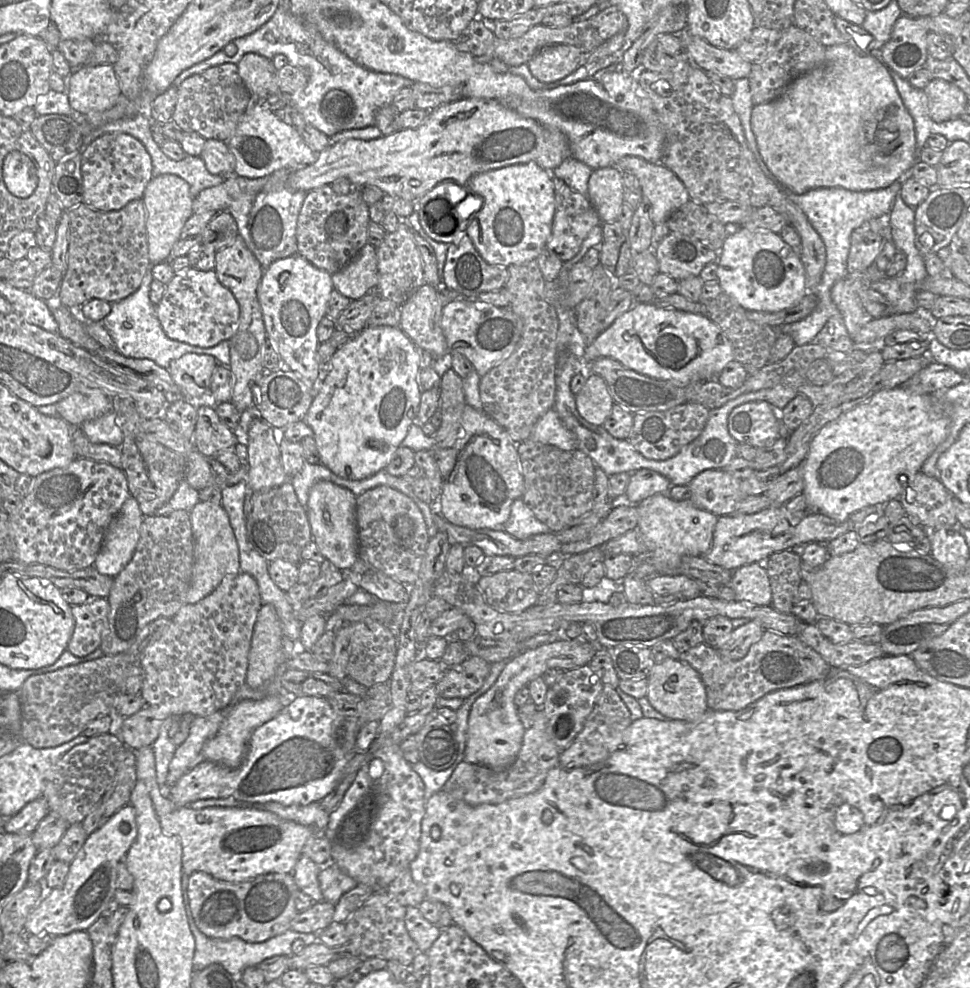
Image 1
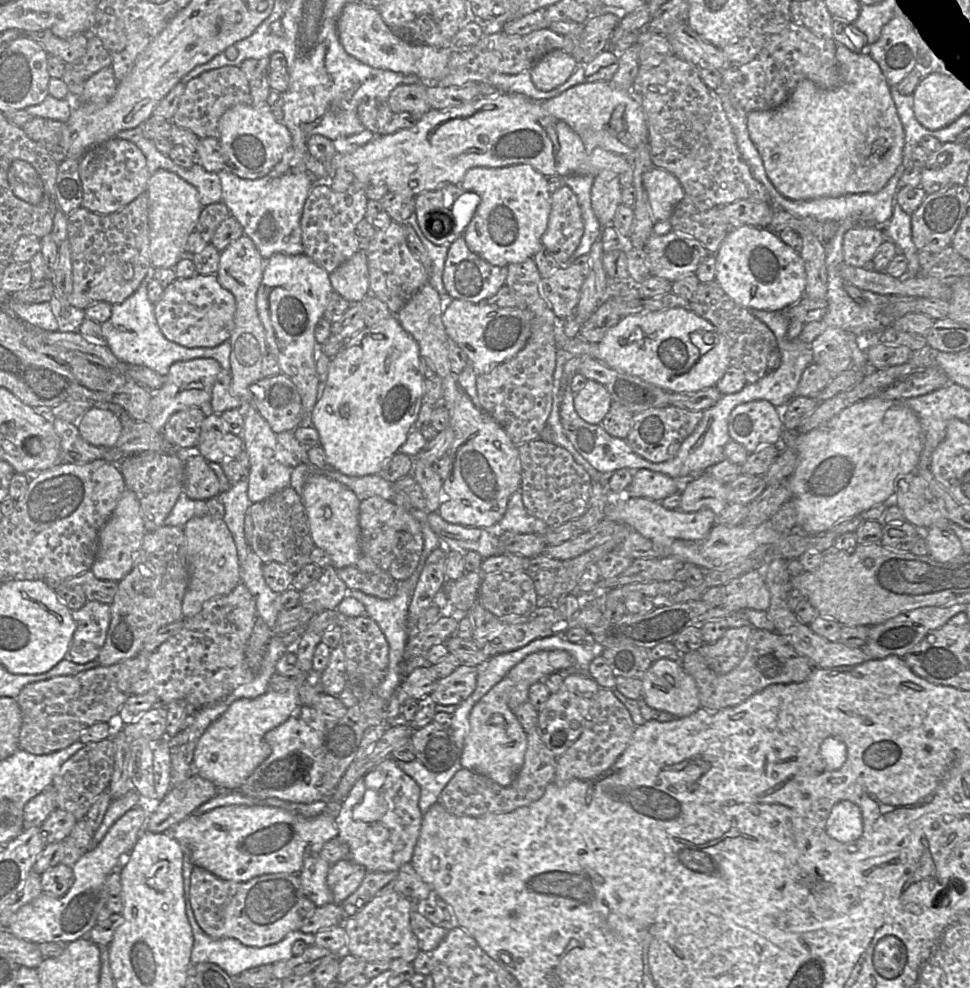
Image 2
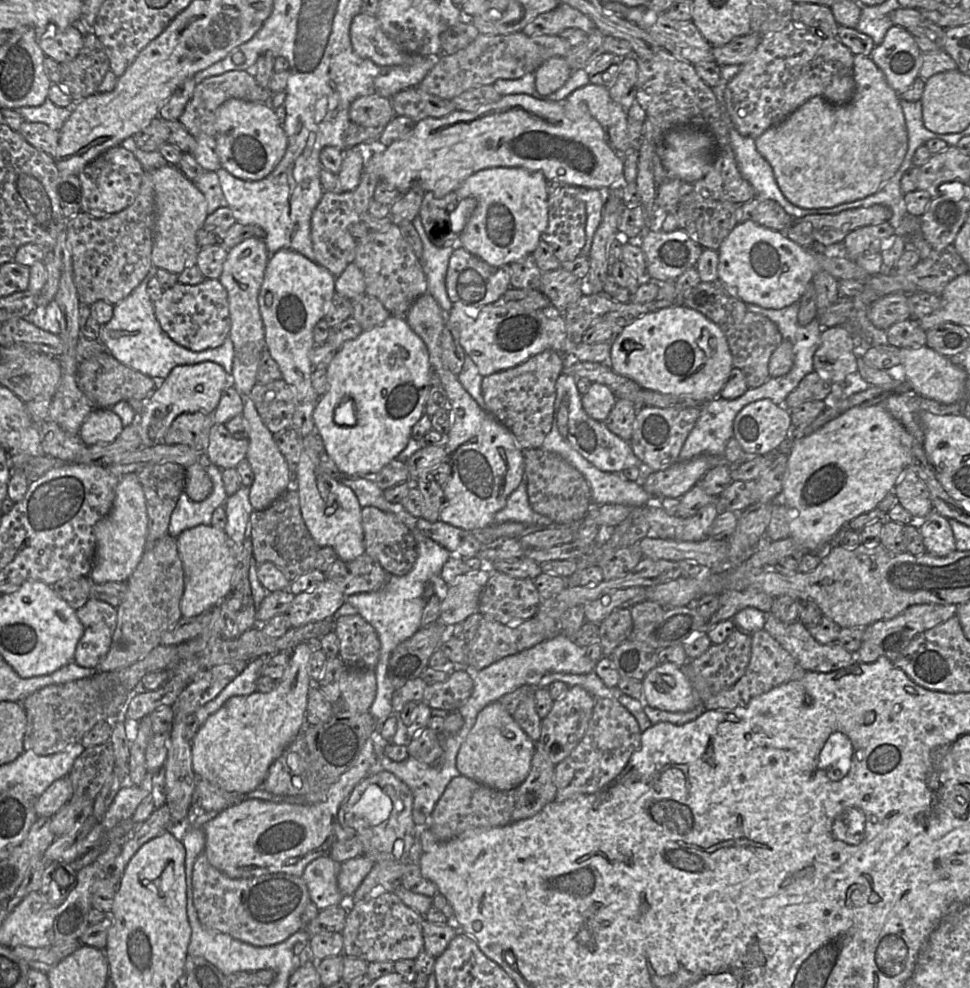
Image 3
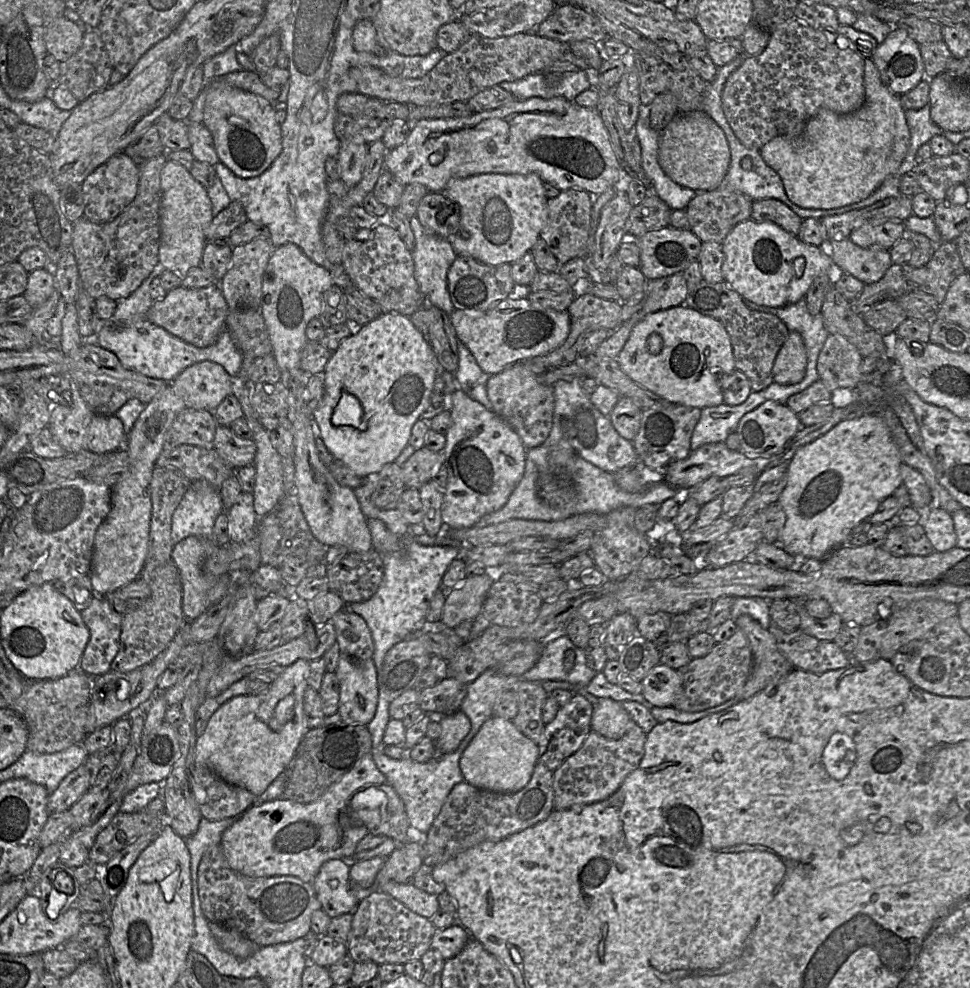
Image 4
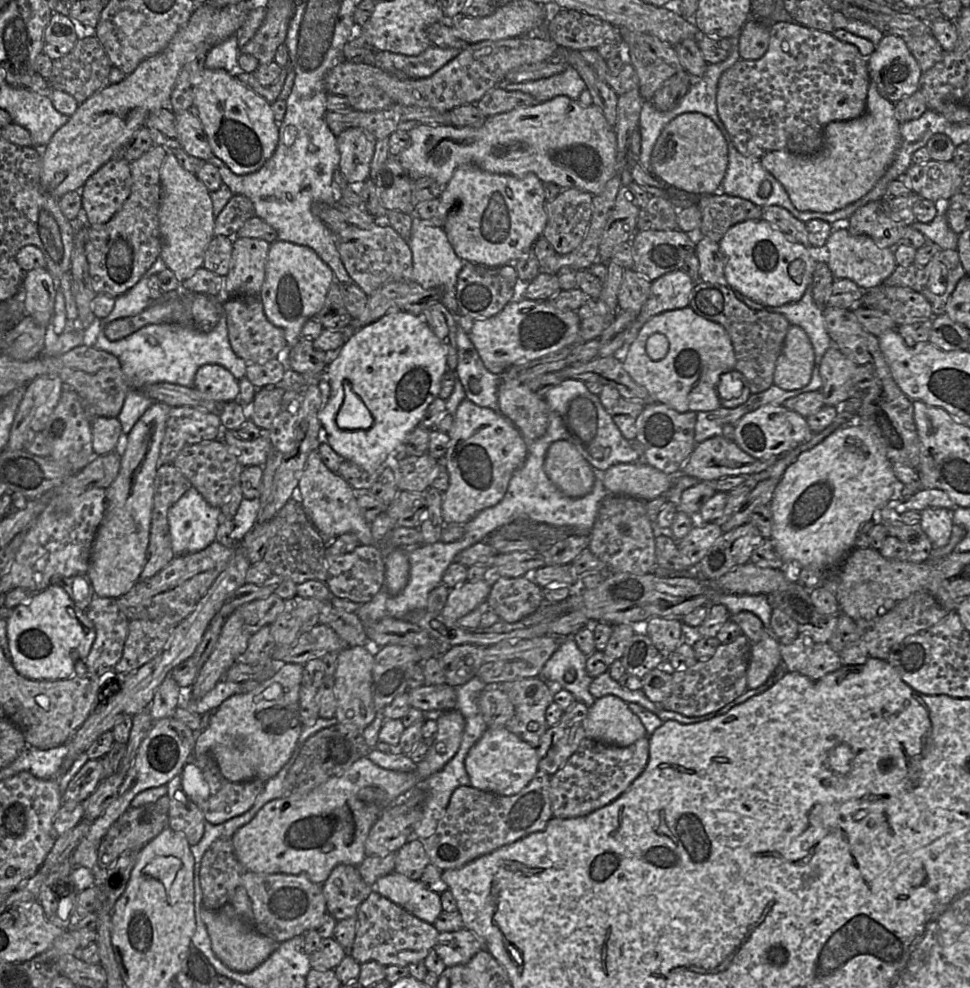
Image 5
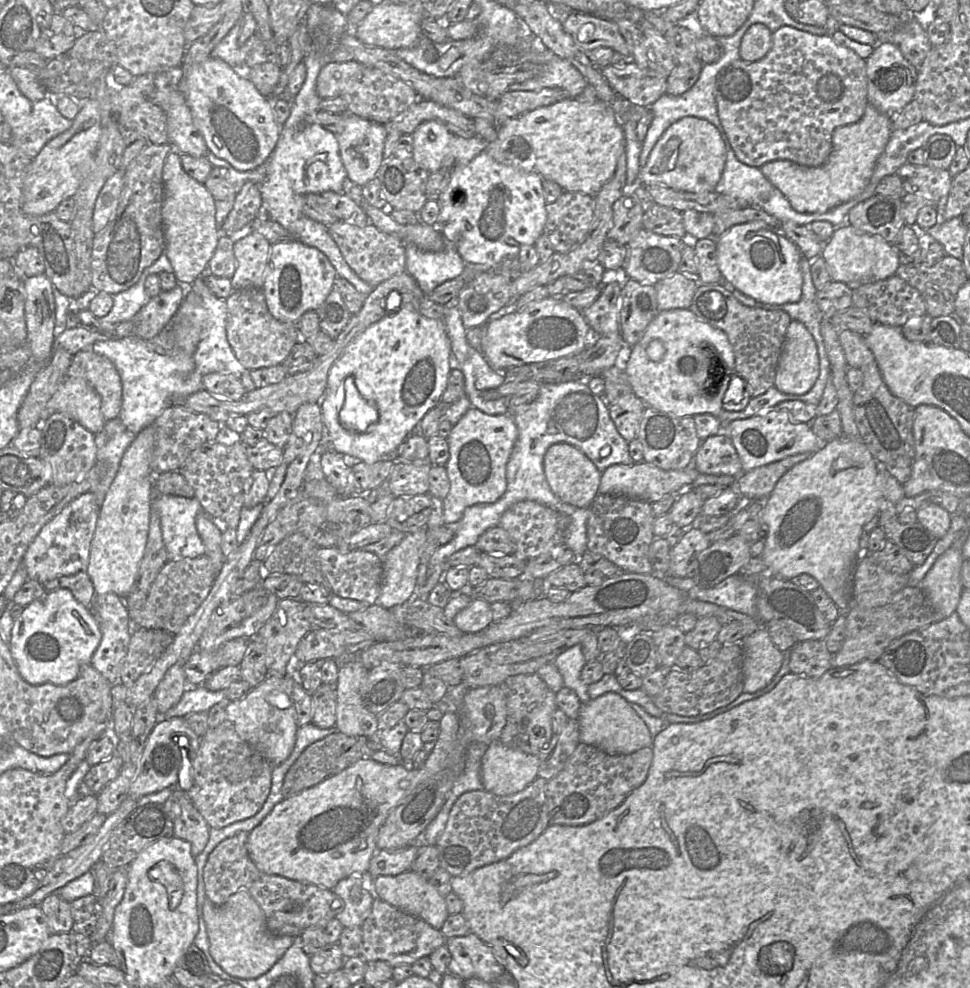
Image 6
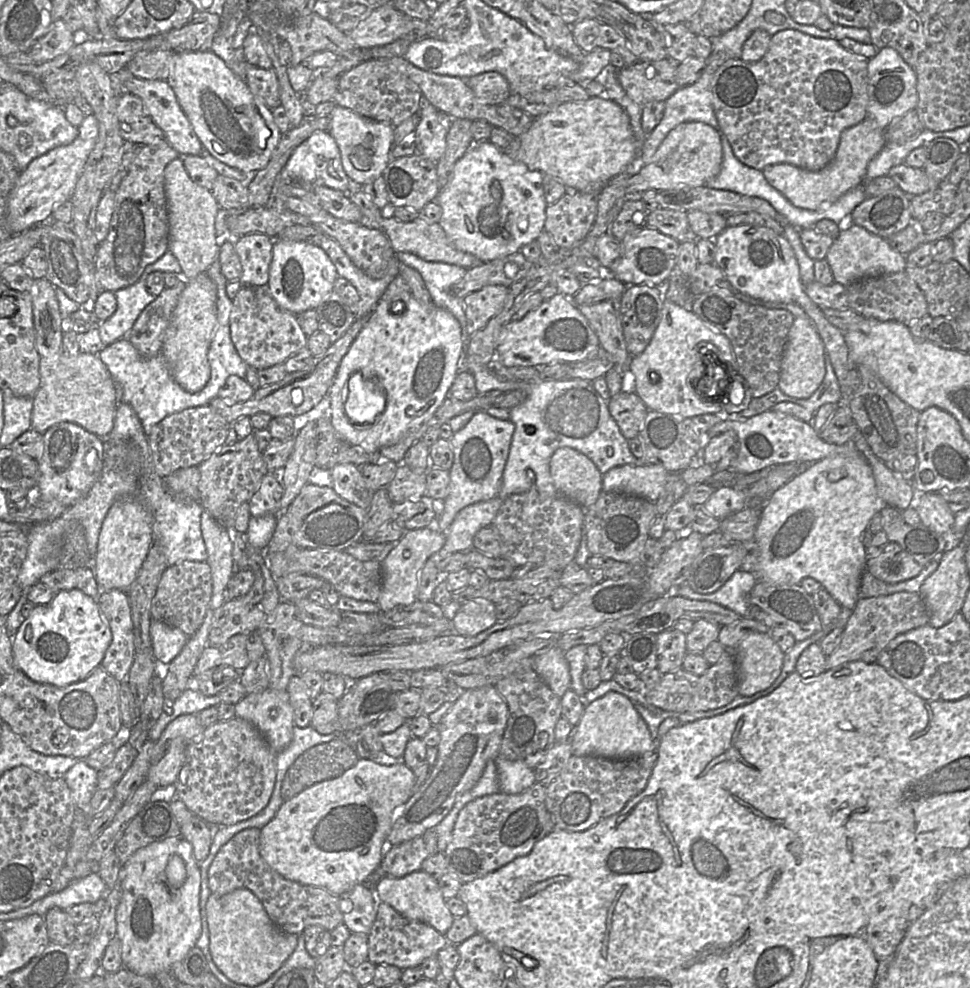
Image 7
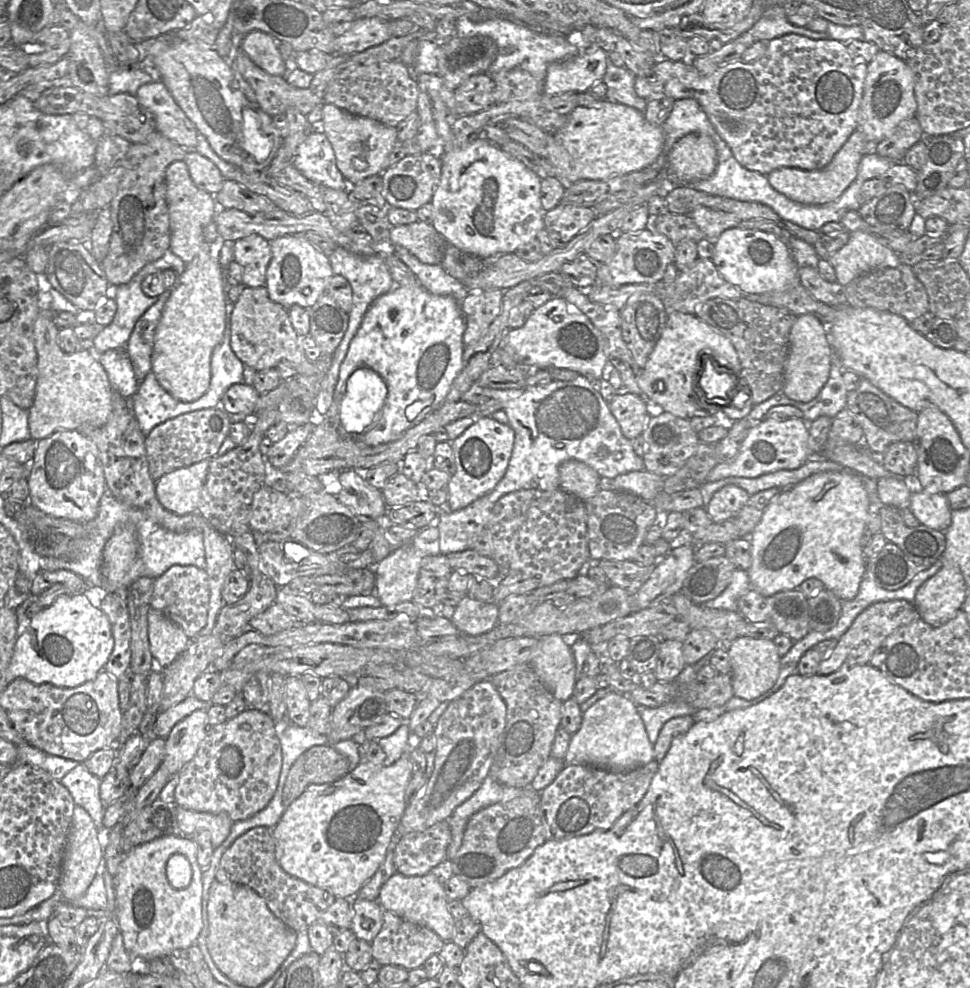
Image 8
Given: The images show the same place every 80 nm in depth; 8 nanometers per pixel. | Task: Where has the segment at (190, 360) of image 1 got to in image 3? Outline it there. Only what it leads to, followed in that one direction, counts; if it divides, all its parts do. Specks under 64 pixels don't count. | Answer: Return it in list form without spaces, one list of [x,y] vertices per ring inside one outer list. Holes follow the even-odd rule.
[[[212,361],[178,365],[167,378],[159,382],[138,416],[139,435],[142,446],[146,448],[162,443],[167,430],[180,414],[197,411],[212,413],[219,404],[223,390],[232,384],[231,377],[224,368]]]

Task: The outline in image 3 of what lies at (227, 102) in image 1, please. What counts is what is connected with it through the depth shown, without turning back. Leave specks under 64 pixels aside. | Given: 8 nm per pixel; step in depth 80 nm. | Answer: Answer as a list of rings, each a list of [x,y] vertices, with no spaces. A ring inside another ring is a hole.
[[[228,71],[218,76],[206,78],[196,84],[193,95],[178,121],[195,138],[199,135],[208,135],[215,138],[216,111],[225,101],[237,98],[250,102],[269,103],[273,94],[269,88],[261,87],[257,83],[255,76],[248,71]]]

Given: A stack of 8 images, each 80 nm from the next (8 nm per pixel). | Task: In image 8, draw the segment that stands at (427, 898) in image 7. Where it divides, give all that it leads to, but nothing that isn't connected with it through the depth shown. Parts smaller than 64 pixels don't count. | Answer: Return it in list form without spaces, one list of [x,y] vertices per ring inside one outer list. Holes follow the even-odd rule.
[[[396,872],[381,887],[378,901],[384,910],[389,910],[403,919],[425,926],[445,942],[454,935],[455,919],[448,910],[443,885],[432,873],[422,876],[406,876]]]

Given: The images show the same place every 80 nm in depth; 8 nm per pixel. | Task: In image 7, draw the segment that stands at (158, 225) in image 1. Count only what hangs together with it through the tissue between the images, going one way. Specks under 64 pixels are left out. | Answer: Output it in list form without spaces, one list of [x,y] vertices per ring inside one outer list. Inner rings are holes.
[[[182,156],[165,168],[165,193],[169,214],[169,249],[179,262],[182,277],[191,280],[206,272],[217,260],[219,246],[215,231],[215,219],[220,209],[211,191],[195,183],[186,171]]]

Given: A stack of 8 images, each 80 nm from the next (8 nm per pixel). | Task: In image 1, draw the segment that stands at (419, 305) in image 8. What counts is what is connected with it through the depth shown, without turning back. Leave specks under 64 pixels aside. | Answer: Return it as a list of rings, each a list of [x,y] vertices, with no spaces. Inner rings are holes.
[[[366,326],[353,339],[339,347],[330,361],[329,371],[319,381],[319,390],[305,416],[314,432],[320,463],[344,479],[366,479],[389,465],[397,448],[418,415],[422,389],[418,383],[419,350],[400,326]],[[380,441],[387,444],[385,450]]]

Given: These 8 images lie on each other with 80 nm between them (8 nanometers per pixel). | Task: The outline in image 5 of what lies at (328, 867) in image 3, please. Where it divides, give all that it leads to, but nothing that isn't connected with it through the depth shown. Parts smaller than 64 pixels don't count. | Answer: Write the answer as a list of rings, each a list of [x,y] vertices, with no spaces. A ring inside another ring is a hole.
[[[336,865],[322,884],[327,912],[337,921],[356,917],[357,909],[371,893],[371,886],[362,879],[357,867]]]

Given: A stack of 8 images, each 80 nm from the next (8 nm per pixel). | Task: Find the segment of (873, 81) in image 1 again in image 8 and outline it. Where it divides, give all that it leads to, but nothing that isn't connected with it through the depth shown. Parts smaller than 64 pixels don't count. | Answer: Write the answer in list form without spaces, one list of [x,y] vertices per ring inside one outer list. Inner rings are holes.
[[[855,130],[836,152],[832,160],[818,170],[802,170],[795,167],[780,167],[769,172],[766,177],[777,192],[787,198],[806,205],[821,205],[837,199],[854,181],[859,163],[867,153],[875,153],[877,143],[867,140],[859,130]]]

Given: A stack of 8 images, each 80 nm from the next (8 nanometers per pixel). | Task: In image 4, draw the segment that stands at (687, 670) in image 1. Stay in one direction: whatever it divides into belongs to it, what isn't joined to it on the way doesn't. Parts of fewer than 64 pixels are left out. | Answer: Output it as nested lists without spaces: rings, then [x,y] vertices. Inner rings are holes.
[[[664,663],[650,669],[641,683],[642,695],[653,706],[658,707],[672,706],[682,687],[679,672]]]

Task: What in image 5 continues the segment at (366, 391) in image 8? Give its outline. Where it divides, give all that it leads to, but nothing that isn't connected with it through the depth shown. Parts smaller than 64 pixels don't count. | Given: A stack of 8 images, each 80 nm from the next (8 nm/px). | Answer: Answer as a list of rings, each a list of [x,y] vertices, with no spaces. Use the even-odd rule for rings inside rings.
[[[344,381],[344,400],[336,417],[342,430],[367,430],[373,425],[373,416],[362,400],[353,392],[348,381]]]

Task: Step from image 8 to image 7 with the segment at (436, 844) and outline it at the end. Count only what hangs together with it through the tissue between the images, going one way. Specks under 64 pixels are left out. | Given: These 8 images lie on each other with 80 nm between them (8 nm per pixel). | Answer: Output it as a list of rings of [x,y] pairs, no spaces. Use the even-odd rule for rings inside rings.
[[[428,829],[421,836],[386,848],[380,863],[382,875],[400,878],[419,871],[422,862],[437,852],[437,835]]]

